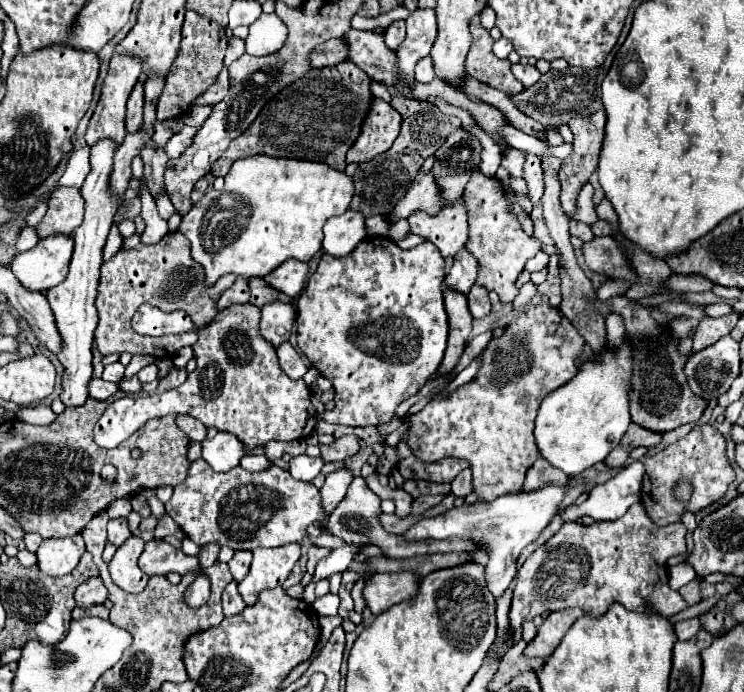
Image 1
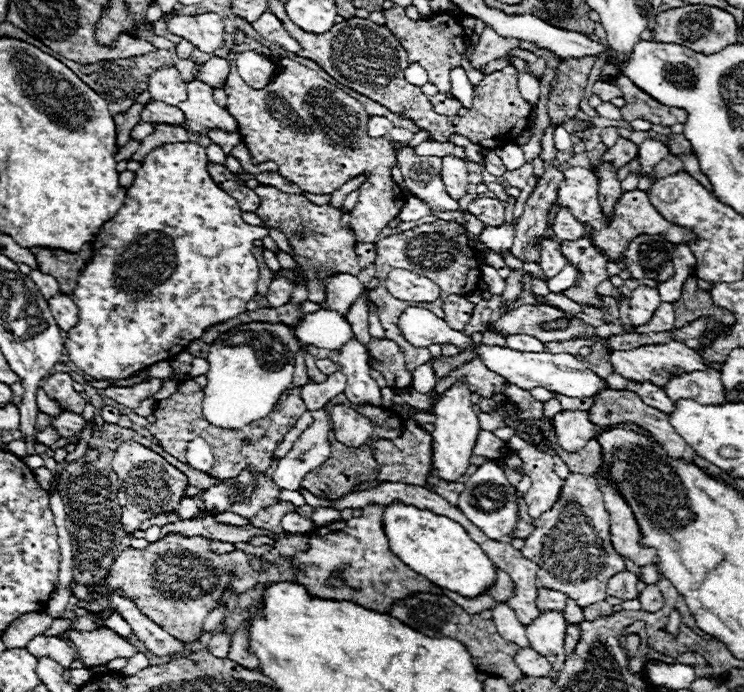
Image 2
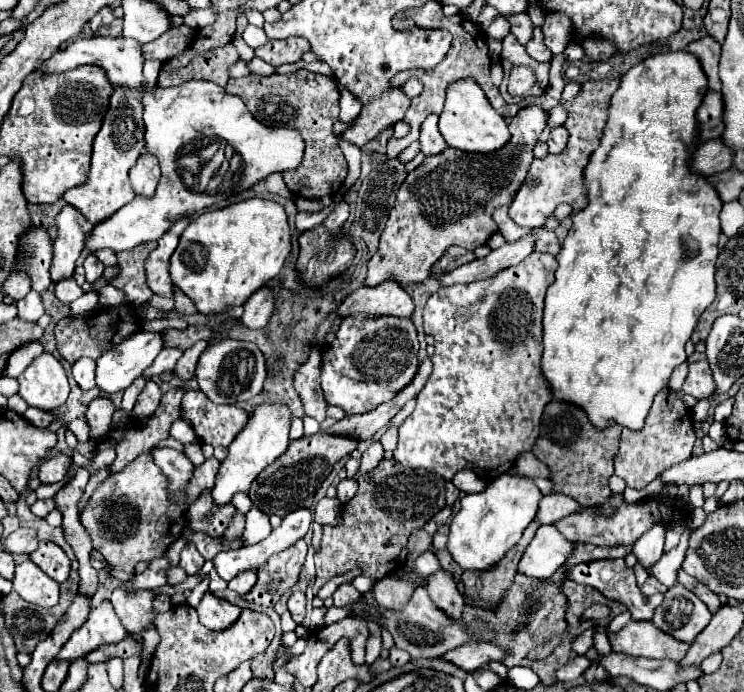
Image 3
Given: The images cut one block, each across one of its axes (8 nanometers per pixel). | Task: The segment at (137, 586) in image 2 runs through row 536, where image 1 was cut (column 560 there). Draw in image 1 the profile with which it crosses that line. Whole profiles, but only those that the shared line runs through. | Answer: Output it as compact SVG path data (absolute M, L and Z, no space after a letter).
M598 110L586 118L572 118L568 122L568 128L574 134L572 140L572 154L562 160L560 170L558 170L558 180L560 180L560 204L562 210L574 210L576 208L576 196L582 190L582 186L588 182L588 178L592 176L592 172L598 166L598 154L600 154L600 146L602 146L602 138L604 138L604 126L606 126L606 112Z

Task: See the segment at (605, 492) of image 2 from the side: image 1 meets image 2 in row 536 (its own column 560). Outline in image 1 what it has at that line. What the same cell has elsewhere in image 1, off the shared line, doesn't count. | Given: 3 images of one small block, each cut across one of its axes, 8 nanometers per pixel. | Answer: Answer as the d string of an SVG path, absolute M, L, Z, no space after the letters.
M568 608L568 610L560 610L560 612L552 612L544 624L540 626L536 638L526 646L524 654L528 658L536 658L536 656L550 656L556 646L560 644L562 636L566 634L566 630L574 624L574 620L580 616L582 612L580 610L574 610L574 608Z

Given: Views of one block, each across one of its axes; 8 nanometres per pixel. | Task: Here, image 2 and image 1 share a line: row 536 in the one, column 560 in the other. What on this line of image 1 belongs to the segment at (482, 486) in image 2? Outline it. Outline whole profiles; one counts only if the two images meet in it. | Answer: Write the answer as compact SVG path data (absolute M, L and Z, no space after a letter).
M570 484L564 488L558 486L546 486L536 492L516 492L516 494L506 494L500 496L492 502L476 502L470 506L460 506L452 508L444 514L438 514L436 518L422 518L418 520L408 532L402 536L408 542L418 542L418 540L444 540L444 538L464 538L472 540L474 544L482 546L488 554L488 570L486 570L486 582L494 584L488 590L494 594L498 600L506 588L512 584L512 578L516 574L516 558L524 546L528 546L532 540L538 538L538 534L548 526L548 522L554 518L560 500L566 496Z

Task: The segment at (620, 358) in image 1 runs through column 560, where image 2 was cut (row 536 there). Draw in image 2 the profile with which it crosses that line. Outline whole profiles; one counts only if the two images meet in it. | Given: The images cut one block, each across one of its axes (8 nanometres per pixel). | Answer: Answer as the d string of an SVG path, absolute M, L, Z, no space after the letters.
M392 502L384 506L382 526L390 550L402 562L406 562L406 566L426 576L430 582L438 584L440 588L472 598L492 586L496 578L494 564L458 522L446 516L438 516L432 510L422 510L416 506L406 506L402 502Z

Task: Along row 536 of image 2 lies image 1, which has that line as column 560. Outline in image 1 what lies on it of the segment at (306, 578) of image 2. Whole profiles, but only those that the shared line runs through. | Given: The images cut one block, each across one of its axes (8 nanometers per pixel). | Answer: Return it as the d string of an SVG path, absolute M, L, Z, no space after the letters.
M544 302L528 306L516 320L512 320L504 328L502 336L492 338L480 352L478 374L470 382L458 386L446 398L432 400L424 410L410 416L410 426L400 440L406 442L412 454L422 462L438 462L446 456L468 460L474 474L472 486L478 494L478 500L482 502L518 492L522 488L526 470L538 458L538 448L534 444L534 418L538 406L546 394L574 378L574 374L578 372L576 360L582 356L584 344L584 338L558 308Z

